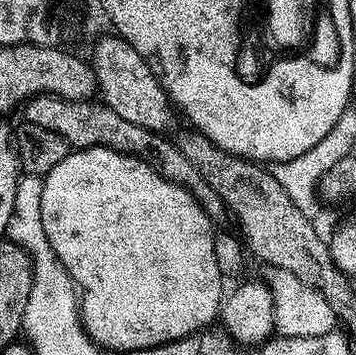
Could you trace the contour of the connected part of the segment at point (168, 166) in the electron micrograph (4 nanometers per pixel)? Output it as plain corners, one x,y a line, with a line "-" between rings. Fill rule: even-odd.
34,96
26,101
24,105
25,123
44,126
44,130
52,130
64,138
64,142
69,144
71,149
79,148
111,148
117,152
125,152
128,156
138,156
152,170
159,172
168,182
188,190
196,198
196,202
206,211
211,221
227,219
226,207
222,205
221,198
204,182
200,170
184,158
184,154
178,149
177,143
173,139
162,140
159,133
152,132
147,128
136,126
136,122
128,122
116,114
116,110
109,108
107,104
95,102
94,100
67,100
64,96

